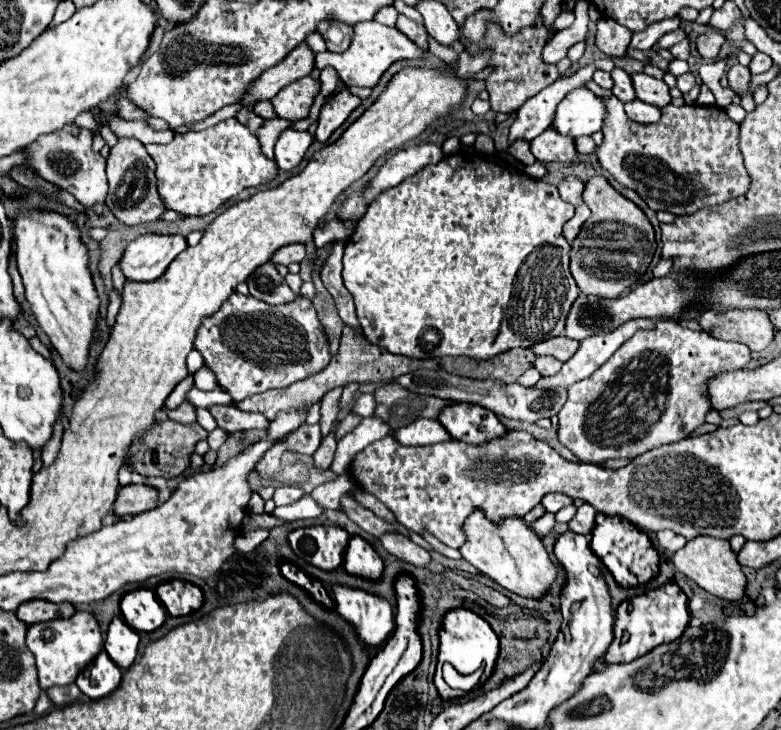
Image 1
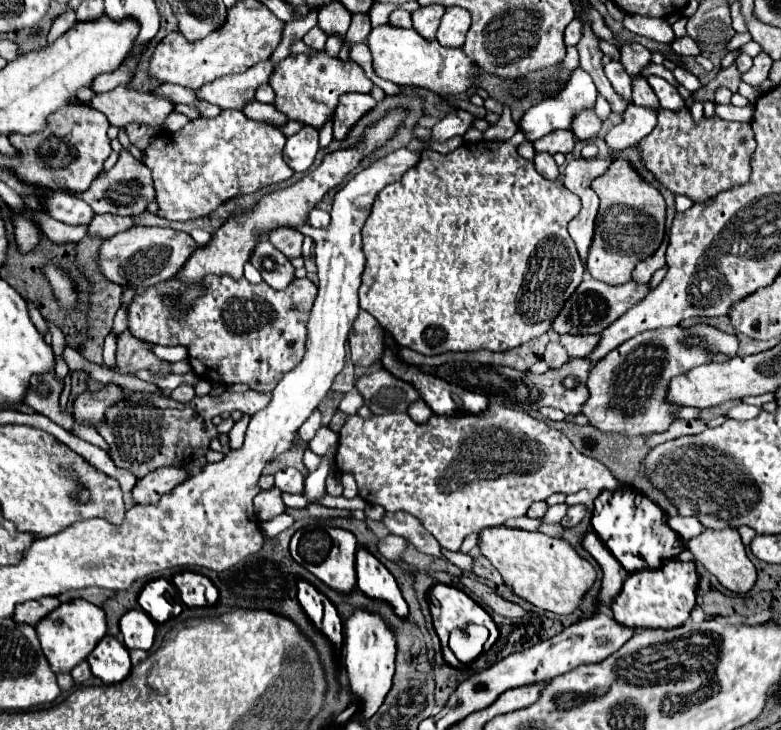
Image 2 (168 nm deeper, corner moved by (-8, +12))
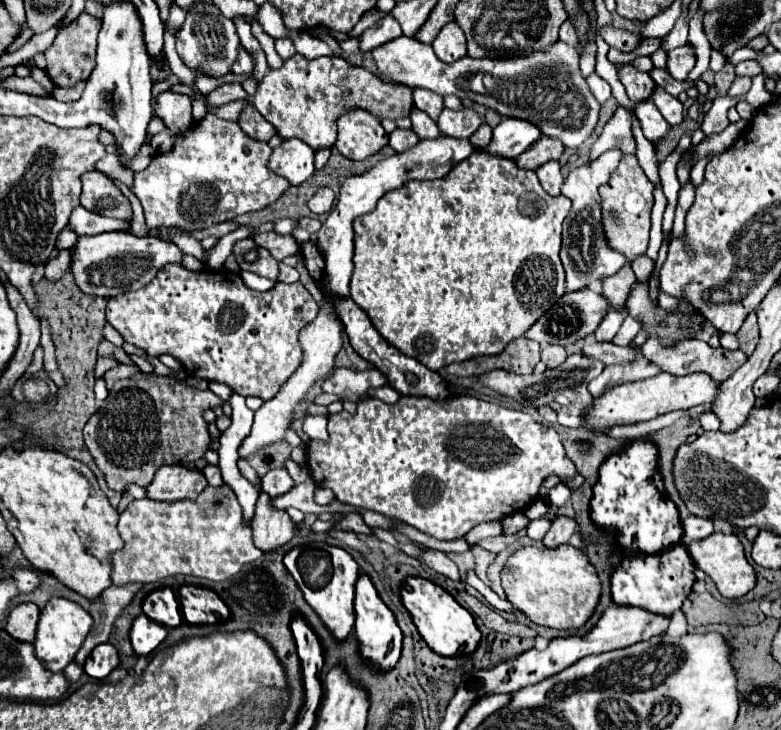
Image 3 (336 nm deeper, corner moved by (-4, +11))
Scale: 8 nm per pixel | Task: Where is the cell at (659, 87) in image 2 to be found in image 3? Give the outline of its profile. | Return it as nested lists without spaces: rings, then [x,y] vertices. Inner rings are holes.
[[[656,87],[652,101],[654,101],[654,105],[658,107],[658,111],[662,113],[662,117],[664,117],[670,125],[680,125],[680,123],[682,123],[682,119],[684,119],[684,107],[682,107],[682,103],[680,103],[676,97],[672,97],[672,95],[666,93],[664,89]]]

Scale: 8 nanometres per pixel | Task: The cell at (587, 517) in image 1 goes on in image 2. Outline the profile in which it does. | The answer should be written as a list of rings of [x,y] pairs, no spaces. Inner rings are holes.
[[[584,504],[570,506],[568,514],[562,518],[562,526],[564,526],[564,528],[572,528],[572,526],[576,526],[578,522],[582,522],[582,518],[586,516],[586,512],[588,512],[588,508],[586,508]]]

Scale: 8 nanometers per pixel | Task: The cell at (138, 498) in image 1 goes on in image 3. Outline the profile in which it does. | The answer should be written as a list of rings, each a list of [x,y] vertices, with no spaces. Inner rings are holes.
[[[182,465],[162,467],[150,487],[146,487],[148,497],[156,501],[194,501],[206,487],[206,477],[202,471],[192,471]]]

